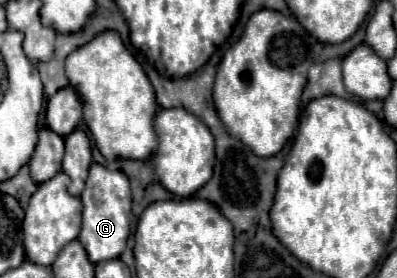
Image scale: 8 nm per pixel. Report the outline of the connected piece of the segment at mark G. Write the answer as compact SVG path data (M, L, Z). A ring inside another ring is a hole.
M92 164L90 174L86 180L86 188L80 194L80 200L84 204L82 212L82 232L78 240L82 242L84 250L88 252L90 262L102 262L112 260L122 254L126 248L126 238L130 234L130 182L128 176L122 170L108 170L102 164Z

